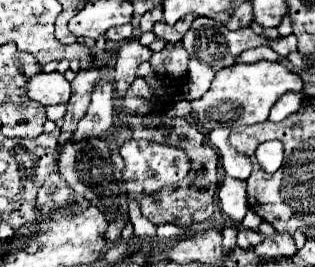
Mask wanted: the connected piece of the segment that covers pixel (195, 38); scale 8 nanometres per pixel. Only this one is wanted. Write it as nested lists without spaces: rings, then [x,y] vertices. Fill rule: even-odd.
[[[196,18],[190,26],[190,30],[184,34],[182,38],[182,44],[184,48],[190,52],[190,66],[188,66],[188,78],[186,78],[186,86],[182,88],[184,90],[184,96],[186,100],[196,100],[200,98],[208,88],[210,88],[210,82],[214,78],[214,74],[226,66],[232,66],[236,64],[236,58],[248,50],[248,48],[256,48],[256,46],[262,46],[262,44],[268,44],[262,36],[254,34],[252,28],[238,28],[234,32],[230,32],[224,24],[220,22],[212,22],[210,18]]]

